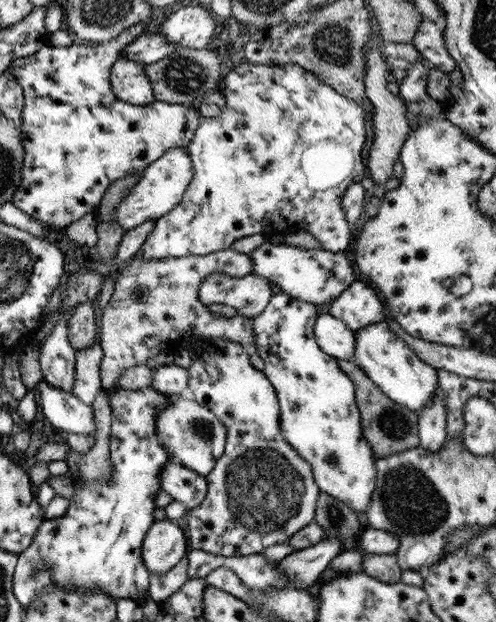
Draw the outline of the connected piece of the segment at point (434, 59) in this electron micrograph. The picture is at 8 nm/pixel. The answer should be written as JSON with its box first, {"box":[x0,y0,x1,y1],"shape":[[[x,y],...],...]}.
{"box":[410,24,456,73],"shape":[[[419,24],[417,32],[415,32],[415,36],[410,43],[435,69],[445,73],[456,69],[456,63],[446,49],[445,40],[443,40],[443,29],[437,24]]]}

